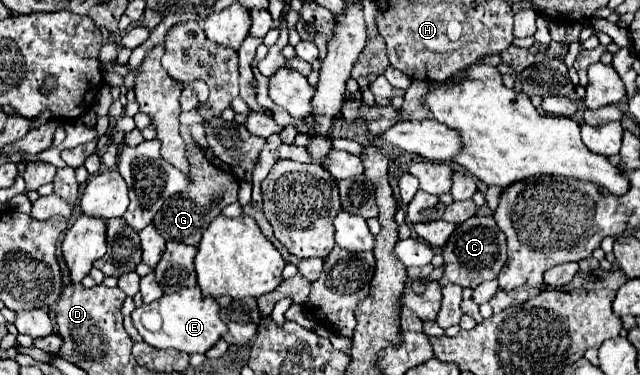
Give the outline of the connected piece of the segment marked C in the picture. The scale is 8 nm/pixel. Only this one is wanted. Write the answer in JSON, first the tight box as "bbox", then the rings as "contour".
{"bbox":[439,216,507,288],"contour":[[[473,216],[467,222],[459,224],[455,232],[449,236],[449,242],[445,244],[449,248],[443,248],[443,276],[439,278],[439,286],[447,284],[459,284],[475,288],[485,280],[495,280],[505,266],[507,260],[507,244],[505,234],[497,228],[495,220],[491,216]]]}

